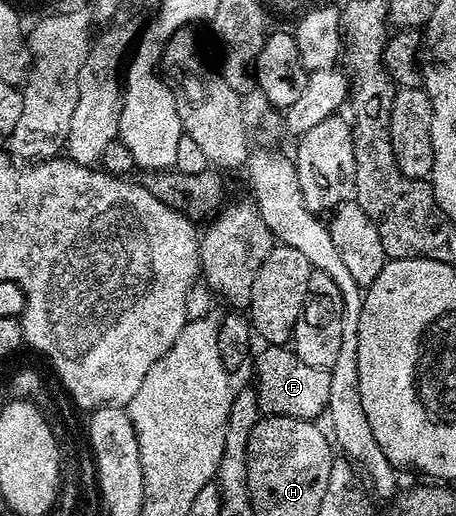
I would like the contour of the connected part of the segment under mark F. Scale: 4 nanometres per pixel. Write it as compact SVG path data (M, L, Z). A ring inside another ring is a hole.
M266 344L261 347L263 350L257 351L256 357L253 359L252 366L254 364L254 383L252 383L252 389L258 396L258 409L263 415L269 416L275 414L276 416L288 416L289 418L305 418L307 420L317 419L317 414L320 416L326 414L326 405L328 404L328 387L332 384L332 376L330 371L324 368L312 368L312 364L304 364L304 360L300 360L300 356L294 354L293 349L287 348L282 344Z

